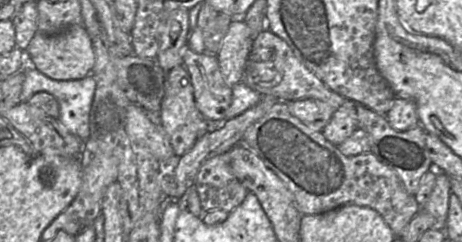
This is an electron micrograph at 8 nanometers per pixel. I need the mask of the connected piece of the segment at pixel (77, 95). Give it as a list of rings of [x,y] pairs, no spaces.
[[[26,61],[21,70],[24,72],[25,79],[22,85],[20,101],[27,102],[37,92],[47,92],[53,95],[59,103],[58,120],[74,135],[83,140],[90,137],[89,119],[90,110],[96,90],[96,80],[91,73],[83,79],[78,80],[54,80],[42,74],[34,66]]]

